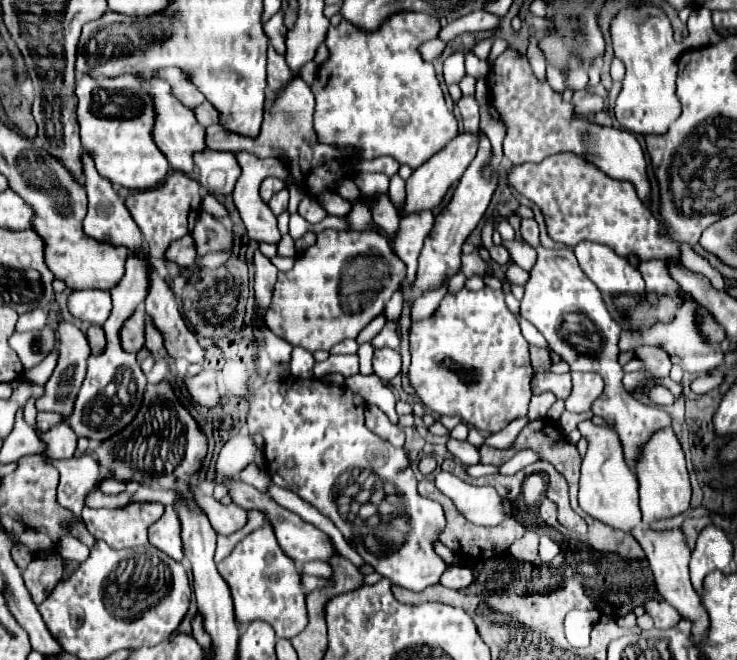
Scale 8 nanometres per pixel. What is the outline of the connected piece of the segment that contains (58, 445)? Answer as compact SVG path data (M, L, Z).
M65 423L55 425L53 429L41 433L39 437L41 437L41 441L47 443L47 455L53 459L65 459L75 453L77 435Z

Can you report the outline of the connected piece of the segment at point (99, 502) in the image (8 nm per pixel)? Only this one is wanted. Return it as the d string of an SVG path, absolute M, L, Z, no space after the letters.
M89 491L85 497L85 507L91 507L91 509L115 509L115 507L123 507L127 503L129 503L127 495L109 497L109 495L103 495L101 491Z

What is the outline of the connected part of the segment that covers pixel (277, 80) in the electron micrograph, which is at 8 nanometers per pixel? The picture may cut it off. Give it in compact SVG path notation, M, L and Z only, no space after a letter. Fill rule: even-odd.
M273 47L267 51L267 91L277 93L285 83L291 81L289 67L285 65L285 57L275 53Z

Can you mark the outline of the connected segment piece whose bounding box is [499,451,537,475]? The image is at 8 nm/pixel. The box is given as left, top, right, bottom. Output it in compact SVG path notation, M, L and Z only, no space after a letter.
M519 451L513 459L509 459L507 463L503 463L503 465L499 467L499 473L501 473L501 475L513 475L513 473L521 471L523 467L535 463L535 461L537 461L537 455L535 455L533 451Z

